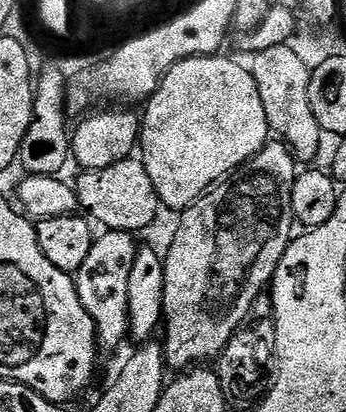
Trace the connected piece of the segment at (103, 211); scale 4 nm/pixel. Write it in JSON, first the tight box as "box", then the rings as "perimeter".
{"box":[75,159,162,235],"perimeter":[[[140,159],[120,161],[111,167],[103,167],[102,169],[90,169],[82,172],[80,175],[82,177],[79,178],[78,181],[75,181],[78,206],[80,206],[98,226],[100,226],[99,224],[105,225],[101,227],[104,227],[106,230],[123,231],[124,233],[137,235],[140,234],[140,229],[147,228],[148,225],[156,219],[157,212],[162,212],[161,197],[155,191],[155,183],[151,183],[151,175],[147,175],[145,162]]]}

